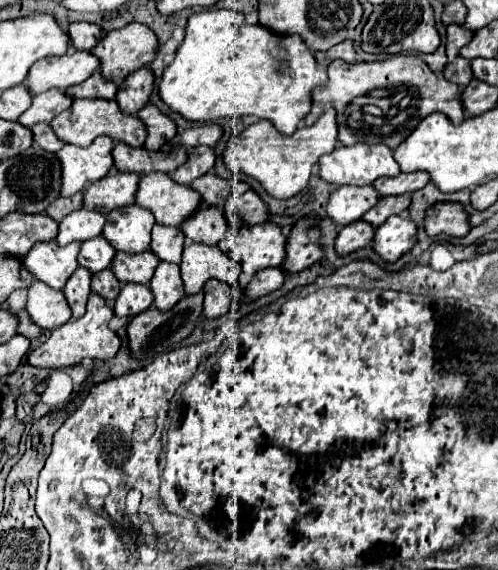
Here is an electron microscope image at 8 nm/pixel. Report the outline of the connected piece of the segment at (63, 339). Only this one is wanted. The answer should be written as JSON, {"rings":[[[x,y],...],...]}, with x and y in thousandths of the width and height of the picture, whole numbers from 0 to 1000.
{"rings":[[[185,514],[177,525],[173,553],[161,560],[141,560],[133,570],[112,574],[104,581],[104,588],[96,591],[96,598],[88,598],[76,612],[68,612],[56,623],[56,637],[72,640],[72,644],[133,644],[133,640],[161,637],[169,626],[181,626],[181,630],[229,626],[245,605],[245,595],[237,591],[237,584],[229,584],[217,574],[217,563],[225,556],[229,556],[229,546],[225,546],[225,539],[217,539],[209,521],[189,521],[189,514]]]}

